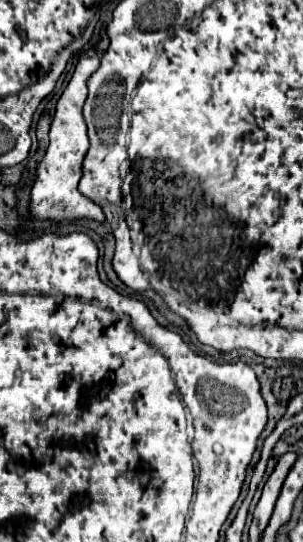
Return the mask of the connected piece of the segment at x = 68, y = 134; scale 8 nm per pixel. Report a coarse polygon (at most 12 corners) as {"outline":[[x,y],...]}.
{"outline":[[80,57],[56,105],[30,213],[104,221],[78,191],[88,151],[82,105],[99,57]]}

